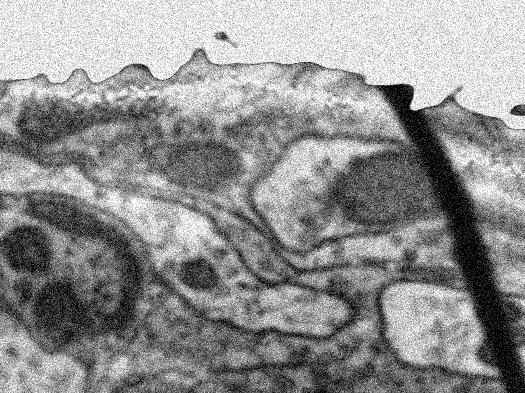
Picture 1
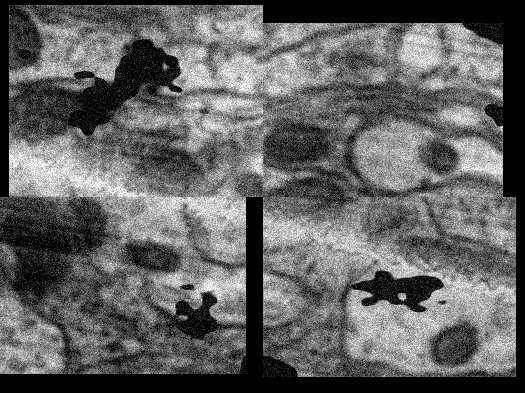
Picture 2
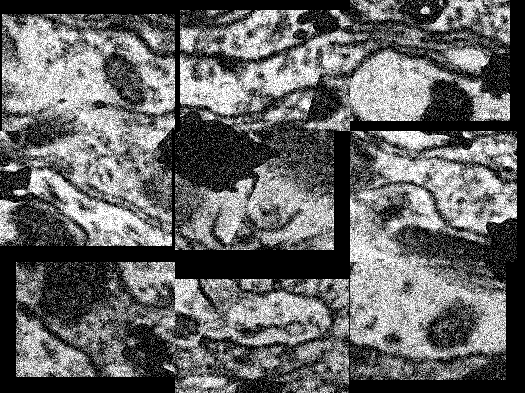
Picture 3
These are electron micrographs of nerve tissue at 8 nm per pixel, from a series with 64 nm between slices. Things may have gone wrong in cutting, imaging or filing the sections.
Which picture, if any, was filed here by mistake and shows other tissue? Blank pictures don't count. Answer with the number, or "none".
none

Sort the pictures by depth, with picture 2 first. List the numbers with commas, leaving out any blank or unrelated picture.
2, 3, 1

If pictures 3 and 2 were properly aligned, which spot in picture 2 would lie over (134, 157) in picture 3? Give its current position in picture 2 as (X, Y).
(130, 153)

